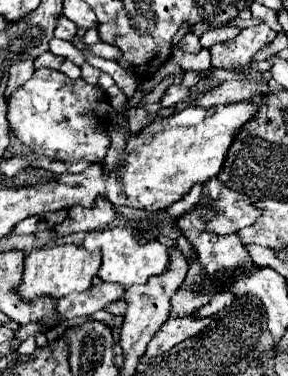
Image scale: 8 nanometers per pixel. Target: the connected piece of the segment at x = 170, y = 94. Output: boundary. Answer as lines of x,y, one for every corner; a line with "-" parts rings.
171,85
163,99
161,99
161,107
173,107
173,105
179,105
183,101
187,101
187,97
191,95
191,89
185,87
185,85

